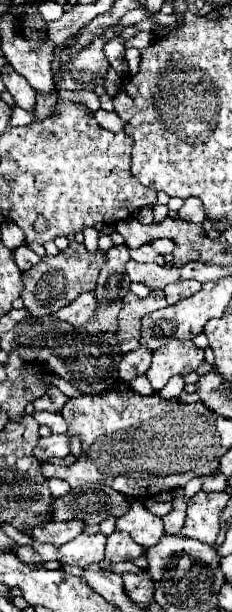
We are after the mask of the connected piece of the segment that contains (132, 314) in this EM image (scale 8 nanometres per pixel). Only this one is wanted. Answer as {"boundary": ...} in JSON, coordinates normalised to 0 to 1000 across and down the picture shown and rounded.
{"boundary":[[[552,477],[526,490],[526,507],[509,516],[509,565],[526,575],[586,572],[603,565],[603,542],[612,542],[612,520],[672,503],[707,503],[707,484],[638,484],[595,487],[578,477]]]}

